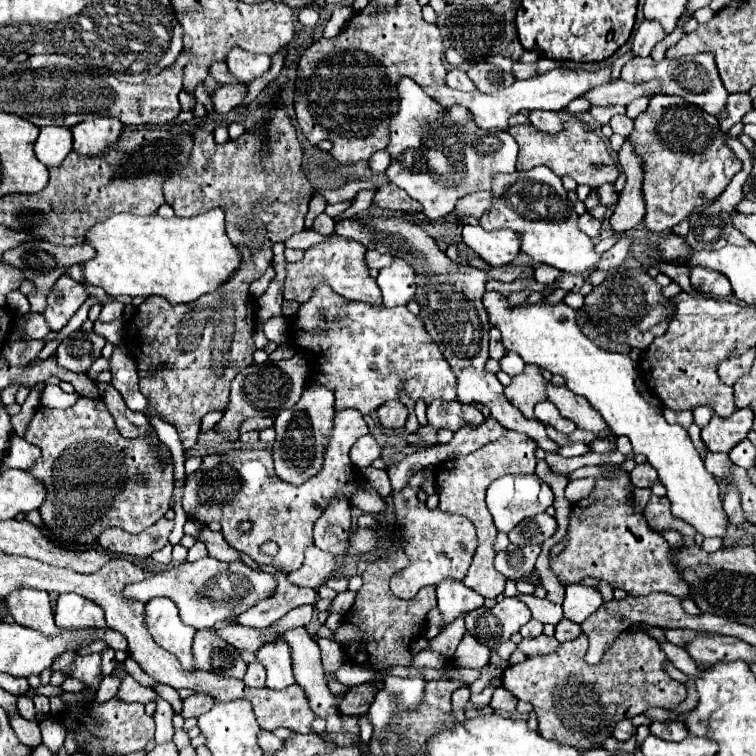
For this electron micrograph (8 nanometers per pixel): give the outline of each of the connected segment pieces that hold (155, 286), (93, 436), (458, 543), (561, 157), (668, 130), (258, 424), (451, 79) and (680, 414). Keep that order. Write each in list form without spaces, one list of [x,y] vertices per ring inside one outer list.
[[[220,209],[188,219],[116,213],[94,225],[86,241],[96,249],[96,257],[84,263],[86,281],[102,287],[112,297],[158,295],[172,305],[192,303],[200,295],[216,291],[216,287],[226,283],[242,263],[240,251],[224,231],[224,211]]]
[[[80,397],[80,401],[70,409],[40,407],[28,425],[24,439],[32,445],[38,445],[42,451],[40,459],[28,471],[46,485],[48,495],[40,507],[40,515],[44,519],[44,531],[58,543],[92,545],[96,543],[96,537],[108,527],[120,527],[128,533],[142,533],[170,509],[174,465],[158,465],[156,451],[152,449],[150,439],[122,437],[102,399],[92,401],[88,397]]]
[[[410,487],[392,493],[396,523],[404,531],[404,551],[410,559],[408,567],[398,571],[390,581],[392,593],[400,599],[412,599],[422,587],[438,585],[448,577],[464,579],[476,551],[476,531],[466,517],[444,513],[440,509],[428,509],[426,503],[416,499],[416,493],[418,489]]]
[[[572,117],[570,121],[566,121],[562,125],[562,131],[558,131],[556,135],[538,131],[532,125],[508,127],[508,133],[516,139],[516,143],[520,147],[520,153],[518,153],[518,169],[520,171],[528,171],[532,167],[546,165],[558,177],[570,175],[576,183],[588,185],[592,189],[596,189],[604,183],[616,183],[616,179],[618,179],[618,165],[610,157],[606,143],[594,131],[586,129],[584,121],[580,121],[578,117]]]
[[[654,95],[648,109],[634,119],[634,131],[630,141],[636,153],[644,159],[644,199],[646,199],[646,225],[650,231],[662,233],[670,231],[676,223],[684,221],[696,207],[714,201],[722,195],[730,179],[740,171],[740,161],[728,151],[724,143],[724,133],[720,131],[718,119],[700,107],[684,101],[676,95]]]
[[[252,417],[252,419],[246,419],[240,427],[240,431],[262,431],[262,429],[268,429],[274,425],[274,419],[272,417]]]
[[[448,69],[446,75],[446,85],[452,89],[460,89],[460,91],[474,91],[474,83],[468,79],[468,75],[460,69]]]
[[[664,409],[664,419],[668,423],[680,423],[684,429],[688,429],[692,425],[692,411],[670,411],[670,409]]]

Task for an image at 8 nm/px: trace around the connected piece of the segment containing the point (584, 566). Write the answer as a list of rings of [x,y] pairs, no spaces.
[[[628,473],[618,479],[596,479],[596,487],[590,497],[572,507],[568,525],[568,543],[560,555],[550,557],[550,571],[564,585],[578,585],[586,577],[606,581],[614,589],[624,589],[628,595],[648,595],[652,591],[672,593],[680,599],[690,599],[688,585],[680,579],[676,565],[672,563],[670,545],[658,533],[654,533],[640,509],[636,507],[632,493],[626,489],[630,483]]]

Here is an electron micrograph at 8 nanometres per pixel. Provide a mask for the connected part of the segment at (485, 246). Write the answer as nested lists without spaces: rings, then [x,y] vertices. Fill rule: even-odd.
[[[464,225],[462,239],[492,267],[506,267],[520,253],[520,239],[508,229],[484,231],[480,225]]]

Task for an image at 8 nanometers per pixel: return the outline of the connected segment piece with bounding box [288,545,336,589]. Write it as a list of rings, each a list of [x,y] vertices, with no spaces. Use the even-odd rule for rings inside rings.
[[[310,545],[306,549],[306,561],[304,561],[304,565],[298,571],[292,571],[288,575],[288,579],[294,585],[318,589],[320,585],[324,585],[332,577],[334,569],[336,569],[334,555],[328,555],[326,551],[320,551],[316,545]]]

